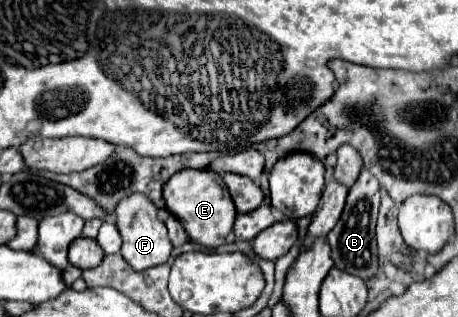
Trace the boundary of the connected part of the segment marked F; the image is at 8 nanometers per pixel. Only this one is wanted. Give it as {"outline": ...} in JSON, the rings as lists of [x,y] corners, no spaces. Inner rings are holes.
{"outline":[[[138,194],[126,196],[126,200],[118,204],[118,210],[114,214],[116,214],[116,226],[124,240],[122,256],[134,270],[148,270],[152,266],[160,266],[170,260],[172,244],[168,240],[166,224],[160,222],[158,210],[154,208],[154,204],[150,204],[150,200],[146,200],[146,196],[138,196]]]}

